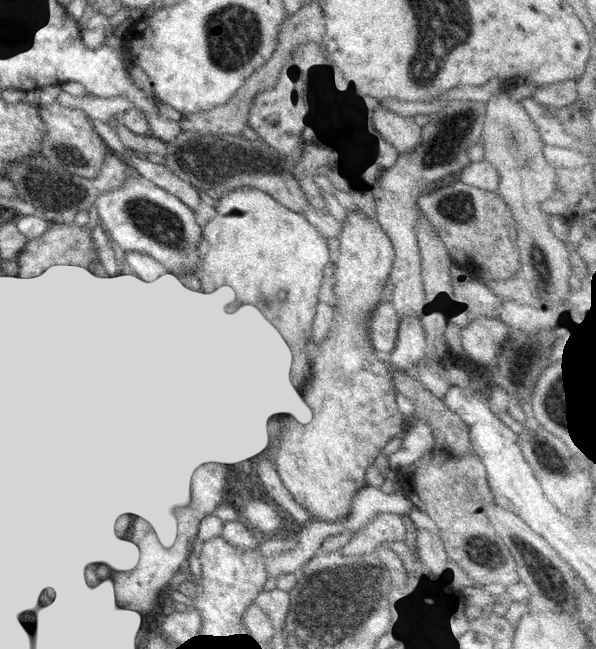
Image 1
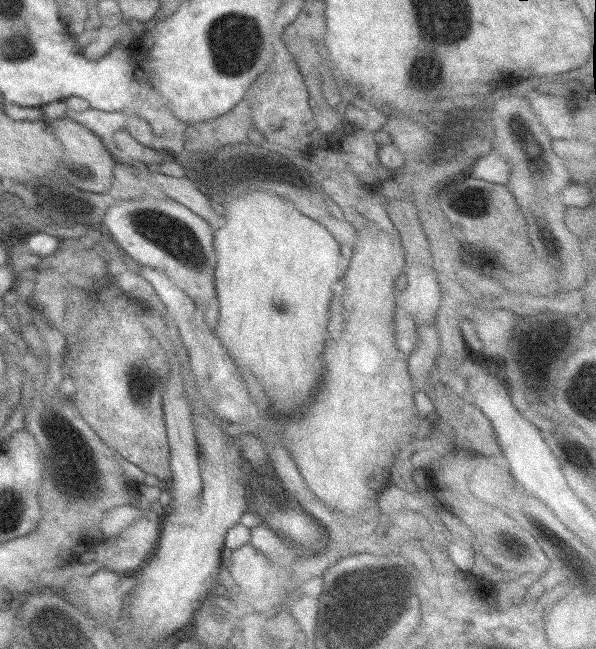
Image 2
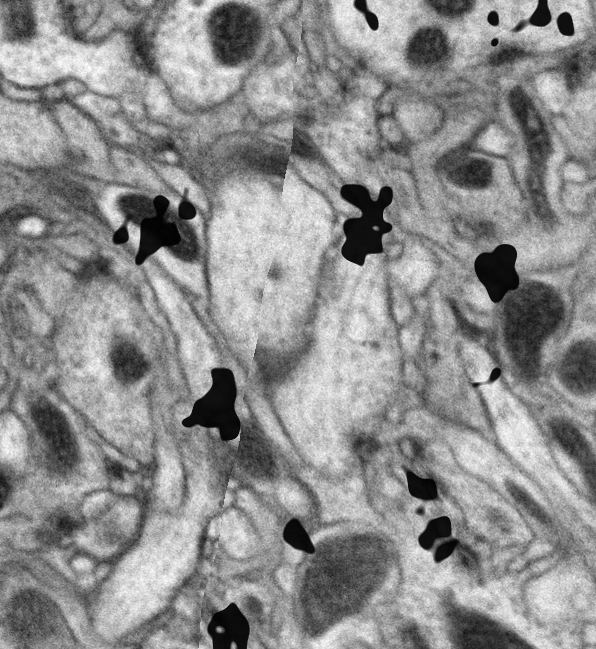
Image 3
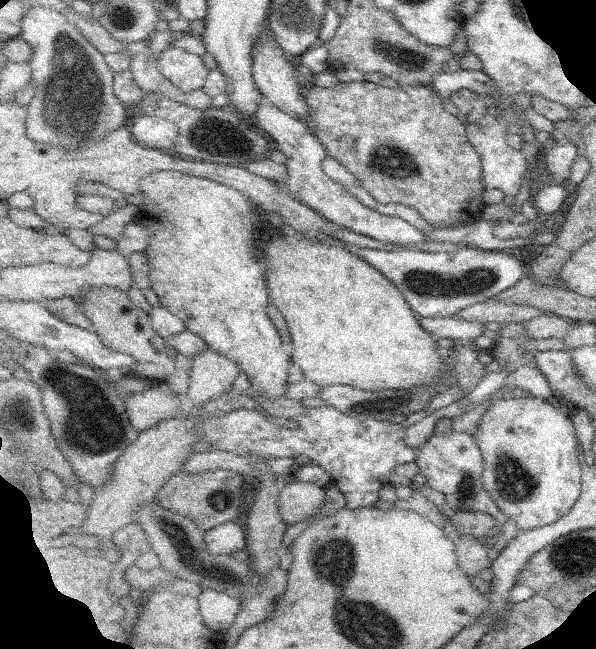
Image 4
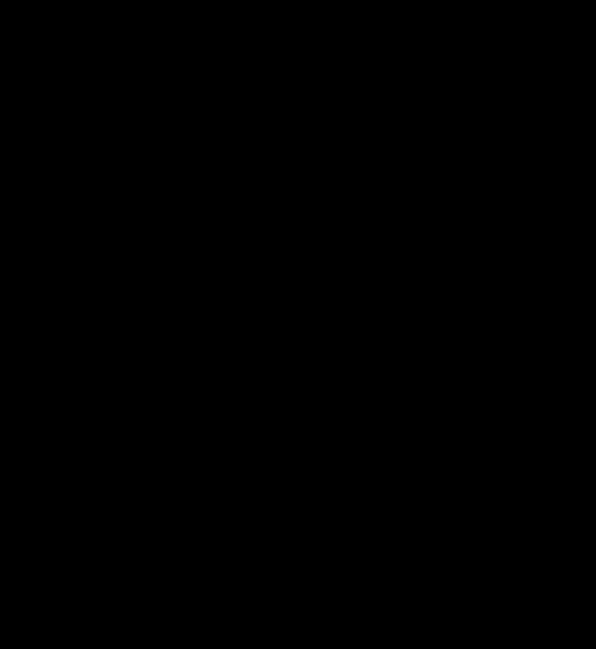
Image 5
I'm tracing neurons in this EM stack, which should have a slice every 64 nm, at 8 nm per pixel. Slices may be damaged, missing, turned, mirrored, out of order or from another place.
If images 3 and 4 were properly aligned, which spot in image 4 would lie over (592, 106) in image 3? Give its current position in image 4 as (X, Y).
(174, 624)

